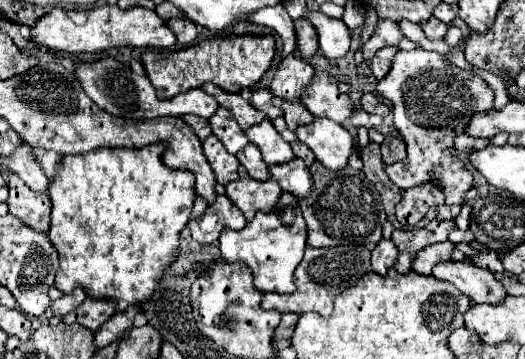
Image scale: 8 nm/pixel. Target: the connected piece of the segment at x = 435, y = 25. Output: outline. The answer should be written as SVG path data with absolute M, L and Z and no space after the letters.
M432 16L430 20L420 22L420 26L422 26L424 34L426 34L430 40L442 40L442 38L444 38L444 34L446 34L446 30L448 30L448 24L444 24L444 22L436 20L434 16Z

